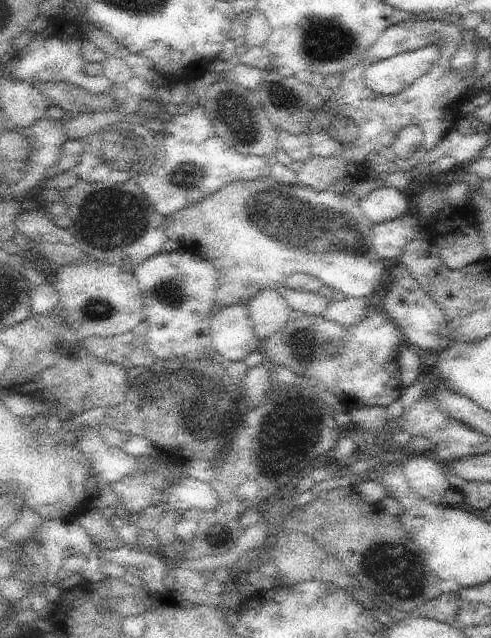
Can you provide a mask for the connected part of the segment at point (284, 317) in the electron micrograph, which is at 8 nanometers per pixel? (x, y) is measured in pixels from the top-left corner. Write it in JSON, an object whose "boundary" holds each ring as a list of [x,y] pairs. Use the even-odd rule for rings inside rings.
{"boundary":[[[275,289],[259,291],[252,296],[248,307],[255,334],[261,342],[275,333],[283,332],[293,311],[280,291]]]}

